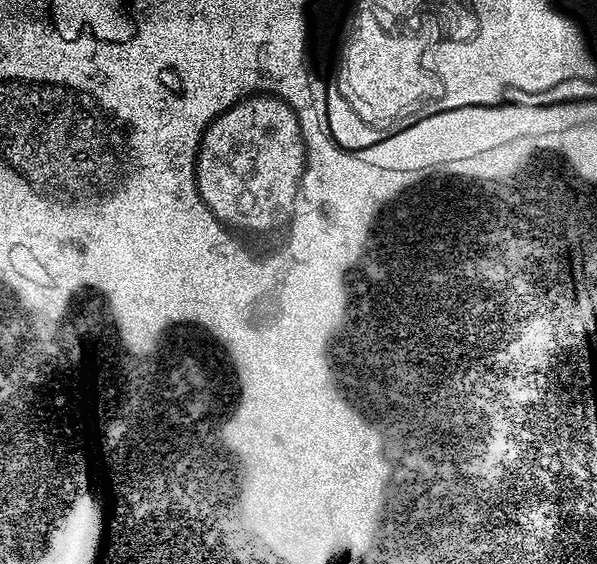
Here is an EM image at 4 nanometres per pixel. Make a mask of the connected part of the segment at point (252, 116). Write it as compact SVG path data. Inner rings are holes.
M253 94L239 100L234 106L230 106L226 111L217 116L210 122L210 126L204 131L204 136L200 140L200 149L196 155L196 189L206 202L208 208L216 208L224 220L236 220L236 224L252 224L255 228L264 228L264 224L272 224L272 220L280 220L284 216L285 210L288 209L288 203L292 201L292 192L296 189L296 176L300 176L300 151L304 149L304 135L300 132L300 123L296 117L295 110L276 96L267 94Z

